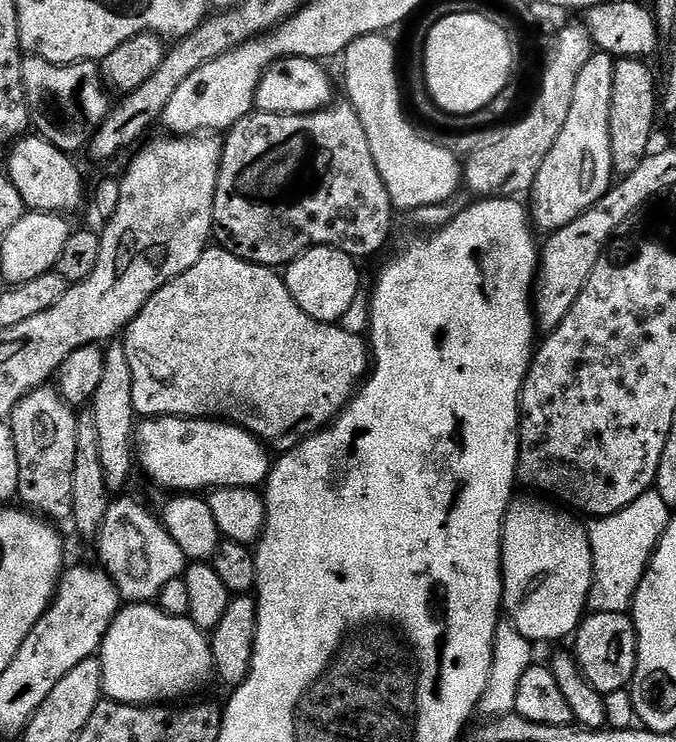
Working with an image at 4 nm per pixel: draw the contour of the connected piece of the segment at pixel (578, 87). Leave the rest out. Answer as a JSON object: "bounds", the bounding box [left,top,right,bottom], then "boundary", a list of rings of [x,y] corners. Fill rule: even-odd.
{"bounds":[530,50,616,234],"boundary":[[[599,50],[593,51],[590,62],[582,66],[578,82],[574,82],[574,98],[570,98],[570,114],[566,114],[566,126],[562,134],[554,138],[546,162],[534,178],[530,193],[530,220],[544,234],[570,226],[594,202],[605,196],[614,183],[614,169],[610,154],[610,97],[614,90],[614,66],[616,60]]]}

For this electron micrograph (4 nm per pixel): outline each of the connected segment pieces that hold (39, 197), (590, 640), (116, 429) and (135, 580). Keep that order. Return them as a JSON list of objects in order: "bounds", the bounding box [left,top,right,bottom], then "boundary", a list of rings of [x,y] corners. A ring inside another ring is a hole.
[{"bounds":[6,134,86,214],"boundary":[[[28,134],[15,141],[8,154],[6,175],[18,190],[25,209],[34,212],[72,214],[79,204],[81,207],[86,196],[86,188],[84,192],[80,172],[72,161],[75,159],[69,153],[59,152],[54,145],[46,142],[39,134]]]},{"bounds":[574,612,636,694],"boundary":[[[592,612],[580,621],[574,633],[574,655],[581,676],[601,694],[628,688],[636,672],[636,627],[631,615],[622,612]]]},{"bounds":[90,342,138,493],"boundary":[[[112,342],[104,348],[102,379],[90,401],[90,415],[95,429],[98,430],[98,455],[102,458],[102,474],[106,486],[109,493],[123,493],[120,491],[127,486],[128,479],[132,476],[132,464],[134,468],[134,429],[138,424],[132,401],[130,362],[126,358],[123,343]]]},{"bounds":[94,498,186,604],"boundary":[[[116,498],[109,503],[106,516],[94,543],[100,551],[99,563],[108,577],[116,583],[121,601],[128,604],[146,604],[155,601],[166,582],[181,579],[186,567],[186,557],[170,538],[161,521],[152,516],[136,500]]]}]

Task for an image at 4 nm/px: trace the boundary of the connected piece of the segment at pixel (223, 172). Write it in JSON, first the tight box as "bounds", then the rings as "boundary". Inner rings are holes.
{"bounds":[212,99,394,270],"boundary":[[[337,99],[327,108],[321,108],[318,112],[307,112],[301,116],[279,116],[273,112],[253,110],[247,116],[242,117],[234,127],[227,129],[226,135],[223,137],[220,173],[216,179],[216,193],[212,207],[214,240],[227,252],[233,252],[234,255],[246,262],[280,270],[297,260],[307,248],[321,248],[322,246],[342,250],[353,258],[372,256],[388,242],[388,235],[392,232],[392,212],[394,213],[394,205],[374,166],[374,158],[370,154],[370,142],[366,142],[366,130],[362,130],[362,122],[358,122],[358,114],[352,109],[347,99]]]}

